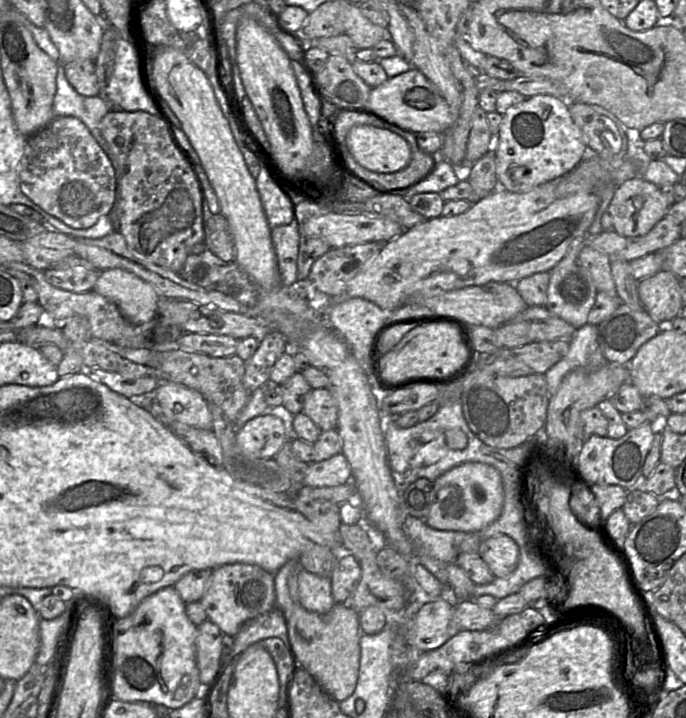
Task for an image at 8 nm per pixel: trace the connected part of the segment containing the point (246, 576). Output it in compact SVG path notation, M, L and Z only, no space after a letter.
M244 563L226 564L212 569L206 590L199 601L208 617L223 634L235 636L242 625L276 607L274 573Z

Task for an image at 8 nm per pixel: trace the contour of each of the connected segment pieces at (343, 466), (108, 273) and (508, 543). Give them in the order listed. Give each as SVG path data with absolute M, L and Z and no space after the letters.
M342 452L321 462L309 465L303 485L311 487L335 487L351 482L352 471Z
M119 268L100 271L93 290L113 302L131 324L135 326L154 324L161 298L150 283L135 274Z
M496 534L482 541L479 555L495 578L511 575L518 566L519 548L506 534Z

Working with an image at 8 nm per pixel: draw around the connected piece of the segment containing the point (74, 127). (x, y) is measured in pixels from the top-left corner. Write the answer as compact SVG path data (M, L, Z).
M61 116L55 117L48 125L28 138L25 151L21 159L19 171L20 189L36 205L41 207L48 214L56 217L67 226L74 229L87 229L92 227L100 217L108 215L116 201L117 180L115 170L105 152L101 149L97 141L92 136L89 129L77 118Z

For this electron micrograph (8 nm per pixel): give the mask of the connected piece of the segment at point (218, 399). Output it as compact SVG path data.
M91 337L82 347L83 365L91 369L117 372L125 378L157 377L185 385L200 392L208 403L218 405L231 422L235 421L248 402L251 393L243 384L245 361L237 354L229 357L209 357L201 353L186 353L174 343L162 349L130 348Z

